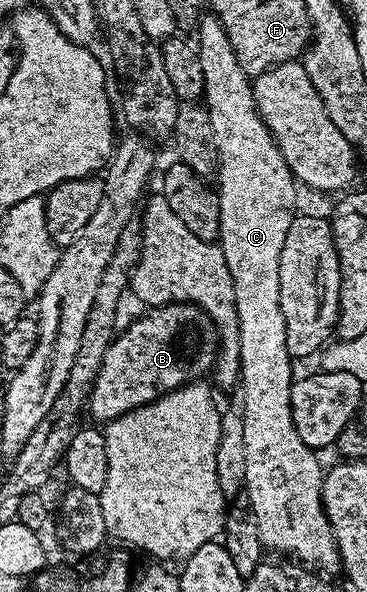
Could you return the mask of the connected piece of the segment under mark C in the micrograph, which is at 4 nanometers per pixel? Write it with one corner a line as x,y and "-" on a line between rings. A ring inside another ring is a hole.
205,16
202,17
201,21
197,24
197,29
195,31
195,45
197,48
197,55
199,56
199,64
203,64
203,80
205,81
205,93
203,95
203,105
206,110
209,111
209,115
211,116
211,128
215,132
215,148
219,148
219,160
221,163
217,166
217,173
215,175
215,193
217,199
219,200
219,220
221,221
221,237
219,239
219,245
221,247
221,251
223,252
223,256
227,260
227,268
231,272
231,280
235,284
235,308
239,312
239,344
241,347
239,348
239,356
241,357
241,381
240,381
240,388
239,388
239,397
245,404
245,414
243,416
243,427
244,427
244,455
246,456
247,460
247,470
246,470
246,480
244,486
244,497
248,498
250,502
251,508
254,510
256,523
258,525
259,530
259,540
261,541
264,549
266,551
271,552
274,550
274,555
277,556
288,556
290,559
296,560
298,563
304,564
314,571
317,572
324,572
326,575
333,576
333,573
340,571
342,569
341,564
341,553
337,550
337,541
335,540
335,536
333,535
333,529
331,528
331,524
329,523
329,518
325,515
325,509
323,508
323,500
321,499
321,480
323,477
323,465
321,466
321,462
318,455
313,451
313,449
308,446
307,444
303,444
303,440
299,440
299,432
295,432
295,420
291,416
291,388
293,387
293,383
295,381
295,373
293,374
293,366
295,366
294,359
289,357
289,353
287,352
287,348
285,345
287,344
287,332
285,331
285,321
283,320
283,308
279,304
279,256
283,252
283,240
287,240
287,232
291,228
291,224
293,223
295,217
295,211
293,209
297,206
297,190
299,191
299,183
296,178
294,178
293,173
291,172
291,168
287,164
287,160
283,156
283,152
279,152
279,148
277,147
277,141
273,138
273,134
267,128
267,124
264,120
261,119
261,114
257,110
257,105
255,104
255,96
253,95
253,83
245,75
243,72
243,68
239,68
239,60
235,56
235,52
231,48
231,40
227,36
227,32
223,28
223,24
220,20
215,16

